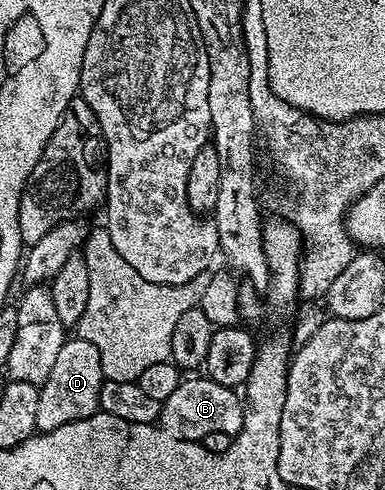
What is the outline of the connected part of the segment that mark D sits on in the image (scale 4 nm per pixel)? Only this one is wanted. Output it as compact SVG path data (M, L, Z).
M71 336L60 347L52 372L39 388L40 404L36 406L38 432L56 431L56 427L64 427L64 423L76 423L99 412L98 400L103 382L100 351L96 351L96 347L92 347L92 343L84 338Z

